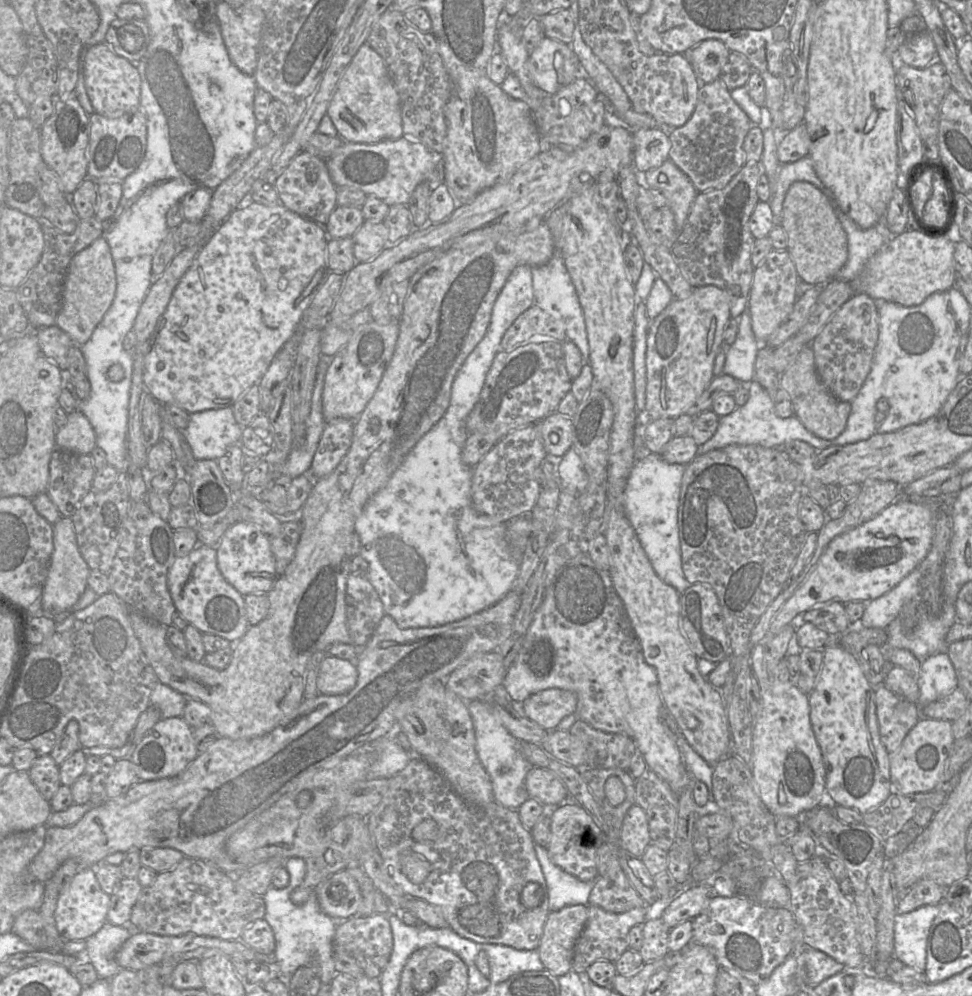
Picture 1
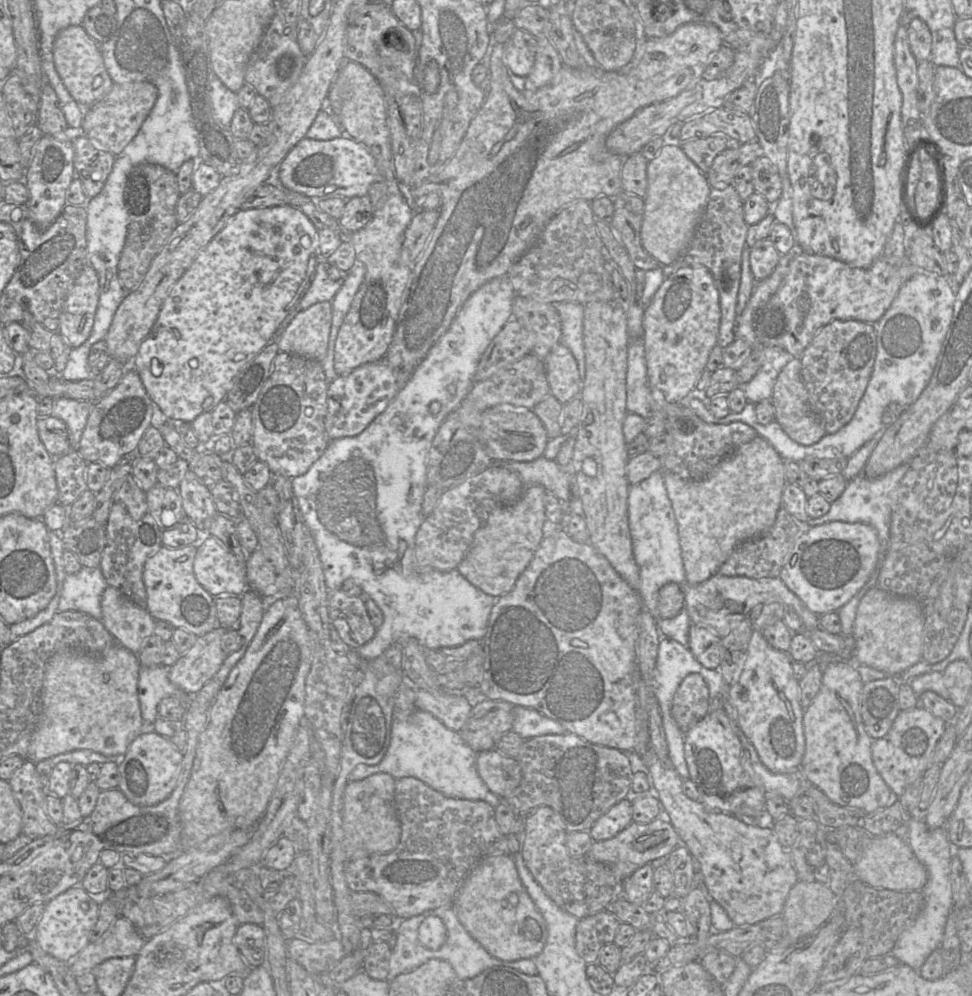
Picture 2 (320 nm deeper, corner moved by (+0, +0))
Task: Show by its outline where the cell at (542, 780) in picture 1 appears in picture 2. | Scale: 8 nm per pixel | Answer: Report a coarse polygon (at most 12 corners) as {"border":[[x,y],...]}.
{"border":[[495,748],[477,752],[476,768],[500,798],[522,777],[517,759]]}

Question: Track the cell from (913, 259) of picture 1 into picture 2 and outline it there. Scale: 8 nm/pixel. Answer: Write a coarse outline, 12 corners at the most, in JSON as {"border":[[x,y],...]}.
{"border":[[795,252],[754,315],[801,358],[834,320],[876,324],[919,270]]}

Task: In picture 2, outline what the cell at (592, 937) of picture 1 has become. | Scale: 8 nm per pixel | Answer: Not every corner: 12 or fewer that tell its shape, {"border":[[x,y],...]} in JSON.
{"border":[[602,910],[579,919],[576,951],[587,963],[614,941],[621,922]]}

